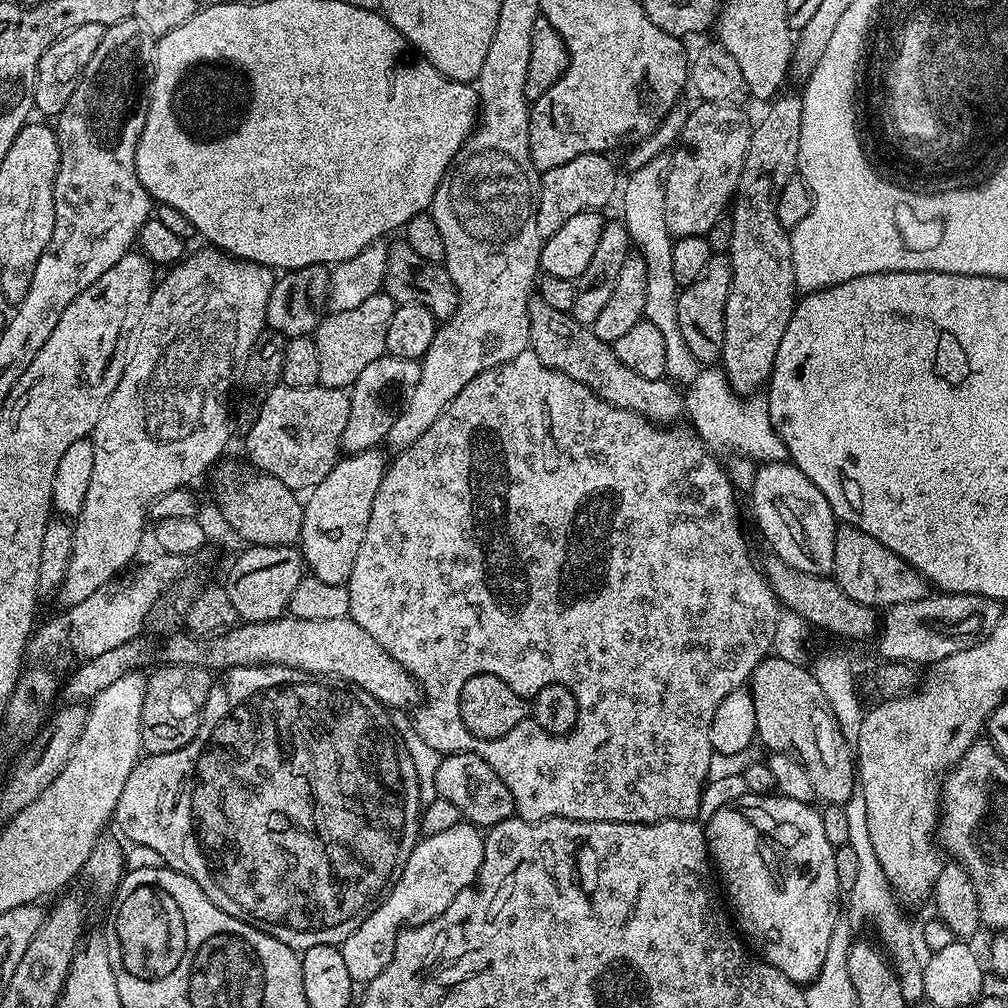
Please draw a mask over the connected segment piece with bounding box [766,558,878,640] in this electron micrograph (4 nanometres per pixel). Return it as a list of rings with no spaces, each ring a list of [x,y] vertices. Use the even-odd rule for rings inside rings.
[[[772,558],[766,564],[766,575],[769,584],[772,585],[772,592],[775,594],[777,601],[784,605],[789,611],[795,612],[814,629],[825,628],[828,632],[833,632],[836,636],[845,636],[848,640],[864,640],[867,636],[875,637],[878,632],[878,612],[875,608],[868,608],[864,604],[854,602],[854,598],[850,598],[843,592],[831,575],[815,576],[814,574],[806,574],[794,570],[790,565],[782,563],[782,561]]]

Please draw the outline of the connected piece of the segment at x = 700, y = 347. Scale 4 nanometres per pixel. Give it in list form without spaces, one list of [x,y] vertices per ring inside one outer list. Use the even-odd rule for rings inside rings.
[[[712,255],[710,262],[698,274],[698,282],[687,285],[677,297],[679,329],[690,349],[690,354],[701,365],[712,366],[720,360],[724,341],[724,319],[726,318],[726,298],[730,294],[732,281],[732,261],[727,255]]]

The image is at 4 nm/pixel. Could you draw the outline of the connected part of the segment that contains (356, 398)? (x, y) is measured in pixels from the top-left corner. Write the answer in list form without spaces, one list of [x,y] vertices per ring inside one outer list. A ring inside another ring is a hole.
[[[379,356],[352,384],[350,389],[350,418],[346,418],[346,430],[342,434],[340,443],[345,453],[367,452],[377,447],[376,443],[383,441],[388,435],[394,419],[393,413],[388,413],[388,408],[380,399],[384,396],[388,384],[395,380],[408,380],[415,382],[420,377],[420,360],[407,360],[397,356]]]

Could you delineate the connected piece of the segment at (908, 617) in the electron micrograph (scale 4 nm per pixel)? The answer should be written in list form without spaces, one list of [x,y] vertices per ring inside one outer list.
[[[940,592],[914,602],[893,604],[882,616],[882,627],[878,632],[880,652],[888,662],[931,666],[958,650],[979,644],[985,634],[998,626],[998,618],[1002,618],[1004,611],[999,600],[965,592]]]

